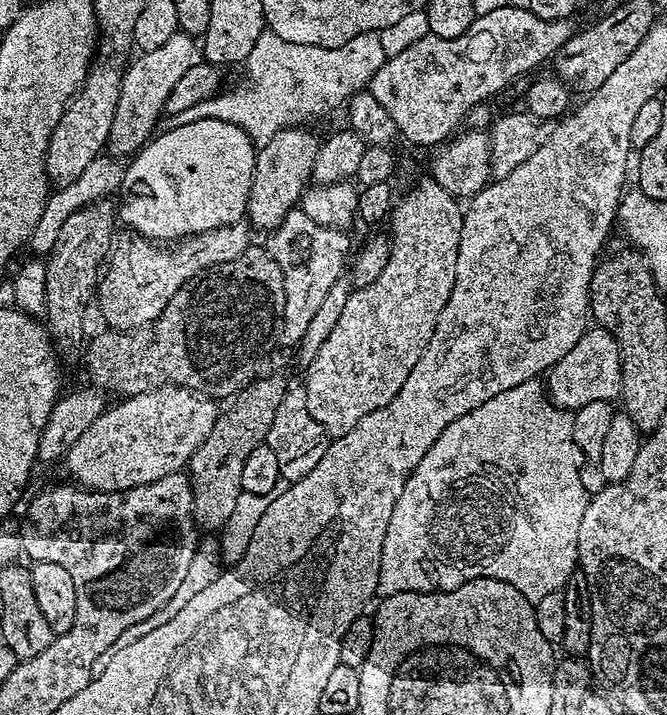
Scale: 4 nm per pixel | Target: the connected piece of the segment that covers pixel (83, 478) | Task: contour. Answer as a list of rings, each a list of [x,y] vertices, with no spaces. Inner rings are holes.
[[[179,386],[155,388],[146,394],[130,396],[116,403],[120,404],[113,408],[112,405],[105,407],[104,413],[90,422],[86,434],[82,434],[82,438],[78,438],[78,442],[74,442],[74,446],[70,446],[64,455],[62,467],[73,476],[69,477],[79,487],[90,488],[94,492],[125,492],[128,488],[158,482],[158,478],[181,471],[194,450],[206,442],[206,434],[214,430],[218,415],[217,401],[213,397]]]

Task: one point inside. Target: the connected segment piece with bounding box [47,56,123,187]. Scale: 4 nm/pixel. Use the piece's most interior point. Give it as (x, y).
(82, 133)

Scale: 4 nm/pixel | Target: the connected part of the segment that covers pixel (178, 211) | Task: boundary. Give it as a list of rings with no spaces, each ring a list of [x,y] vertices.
[[[195,120],[177,128],[169,128],[153,135],[152,139],[135,153],[126,164],[126,190],[128,188],[128,222],[139,235],[151,238],[156,242],[176,242],[185,236],[190,236],[206,230],[214,230],[218,226],[232,224],[247,213],[247,200],[251,190],[251,178],[254,174],[254,164],[257,147],[237,124],[221,120]]]

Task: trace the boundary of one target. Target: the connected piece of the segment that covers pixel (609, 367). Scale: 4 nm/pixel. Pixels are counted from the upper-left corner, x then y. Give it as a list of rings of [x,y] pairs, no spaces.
[[[590,326],[578,338],[574,350],[566,354],[551,368],[546,376],[546,391],[549,400],[559,408],[575,410],[586,406],[586,402],[616,402],[621,399],[622,358],[620,343],[607,330],[599,326]]]

